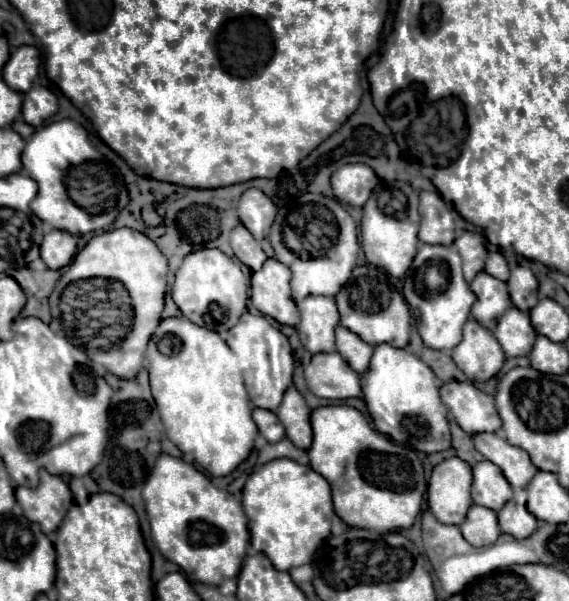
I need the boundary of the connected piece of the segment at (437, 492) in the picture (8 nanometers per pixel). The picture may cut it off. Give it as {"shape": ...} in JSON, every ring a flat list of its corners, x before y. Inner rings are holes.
{"shape":[[446,458,438,466,434,466,430,482,428,482,428,506,432,514,442,522,442,524,462,524,466,518,468,508,472,506,470,498,470,486,472,486,472,468,460,458]]}

